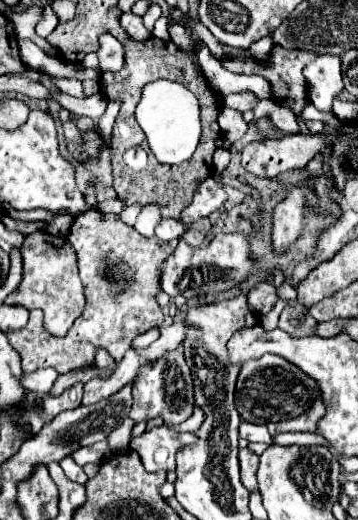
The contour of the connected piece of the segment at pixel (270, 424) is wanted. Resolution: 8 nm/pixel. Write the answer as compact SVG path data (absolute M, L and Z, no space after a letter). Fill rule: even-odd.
M270 353L242 365L236 381L234 403L242 421L266 425L270 435L286 431L316 431L316 421L324 415L324 403L316 383L296 365Z

